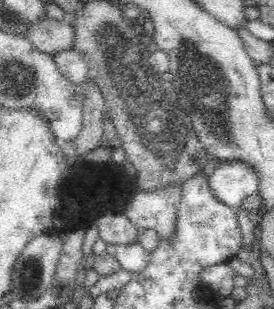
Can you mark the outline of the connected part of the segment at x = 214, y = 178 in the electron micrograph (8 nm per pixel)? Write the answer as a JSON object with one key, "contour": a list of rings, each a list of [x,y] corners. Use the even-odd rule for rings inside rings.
{"contour":[[[217,162],[209,176],[209,187],[218,200],[236,210],[246,196],[258,193],[258,174],[246,162]]]}

